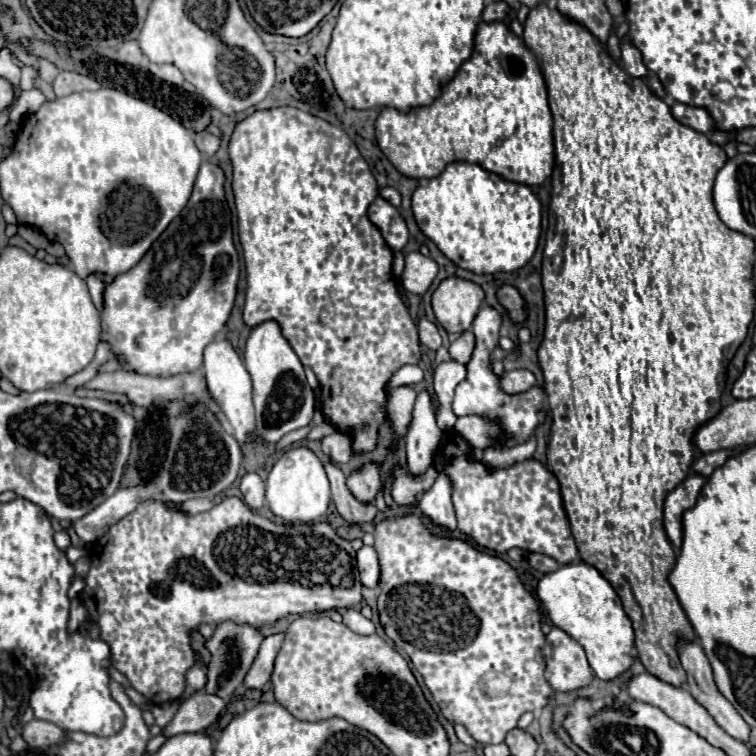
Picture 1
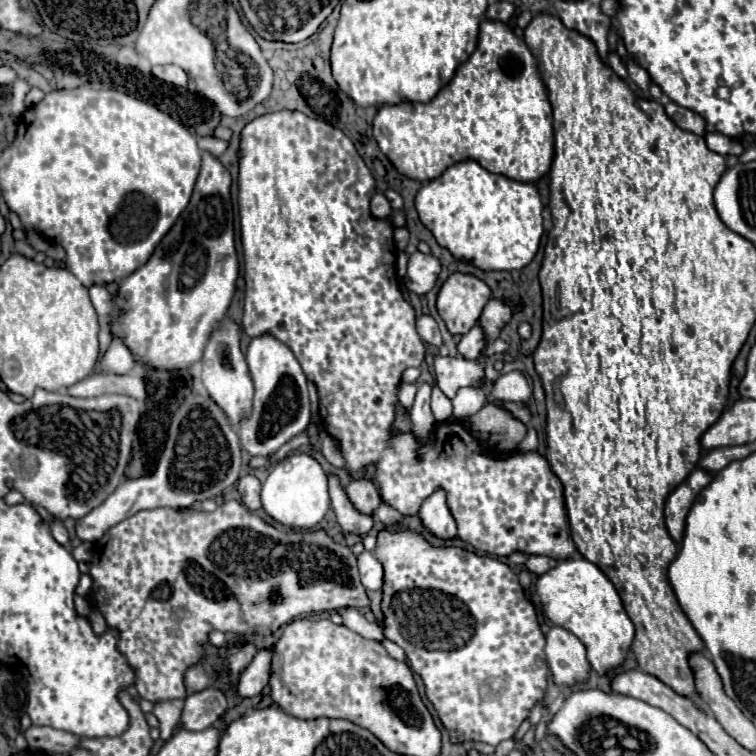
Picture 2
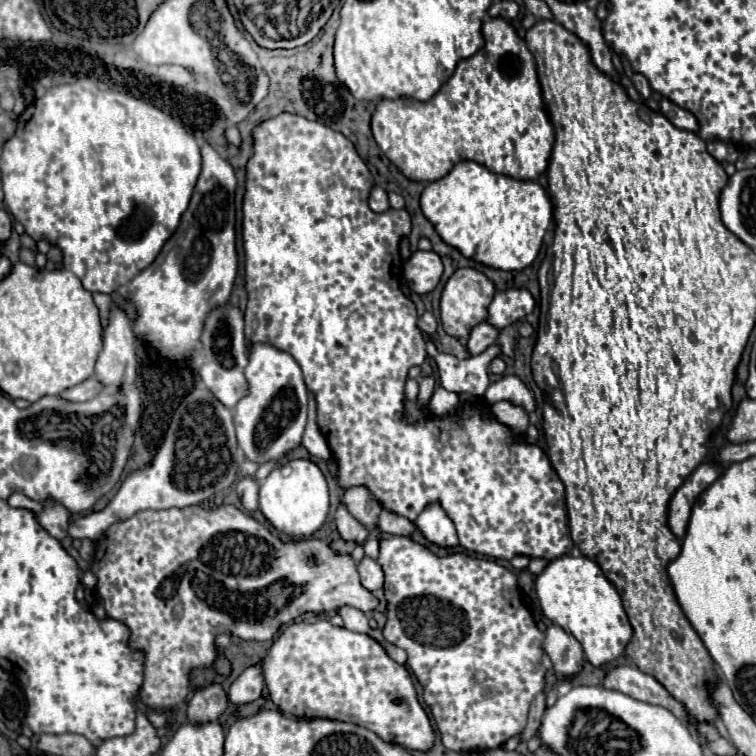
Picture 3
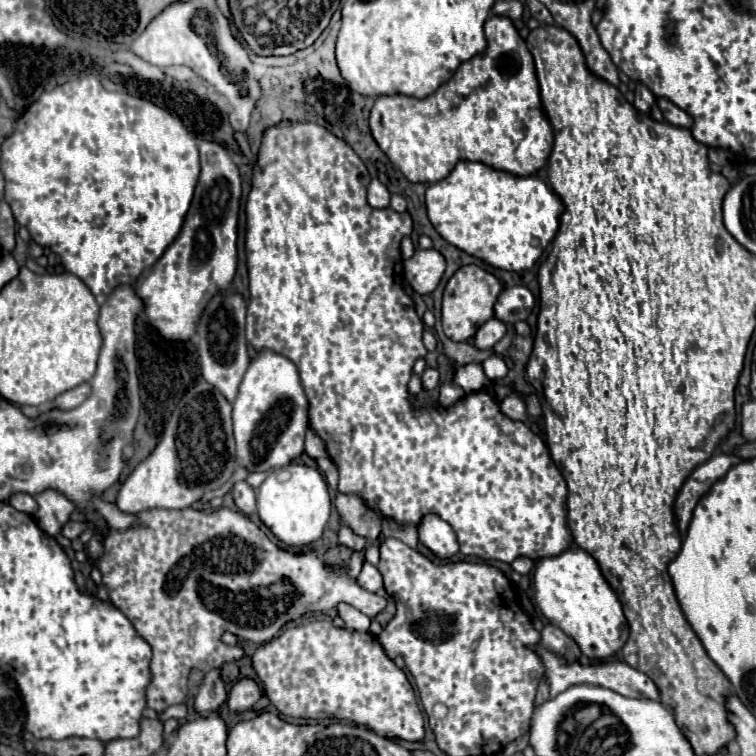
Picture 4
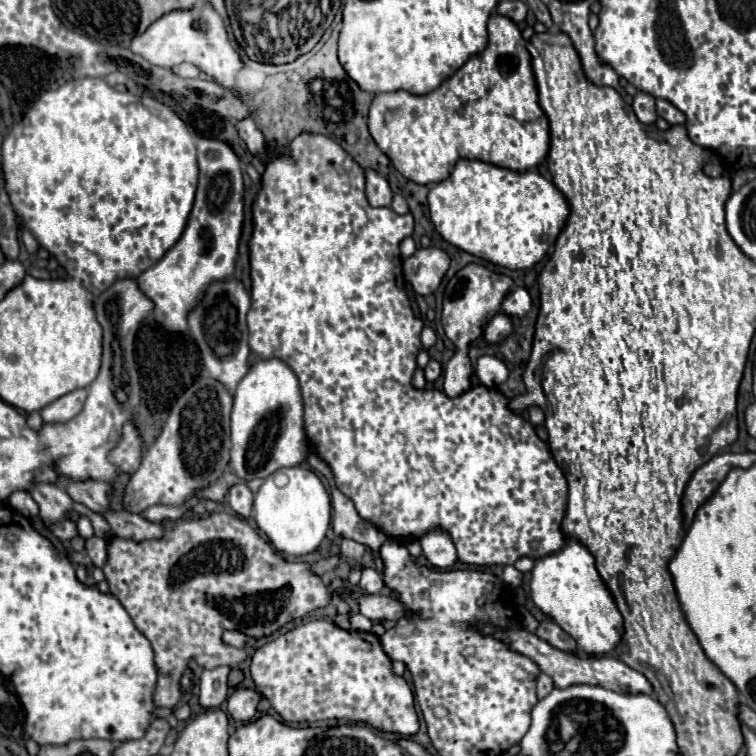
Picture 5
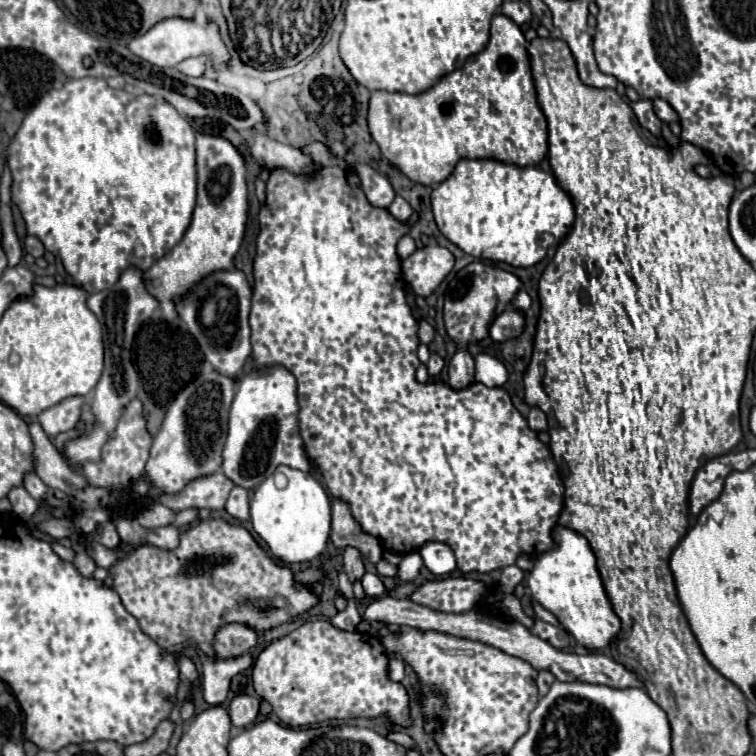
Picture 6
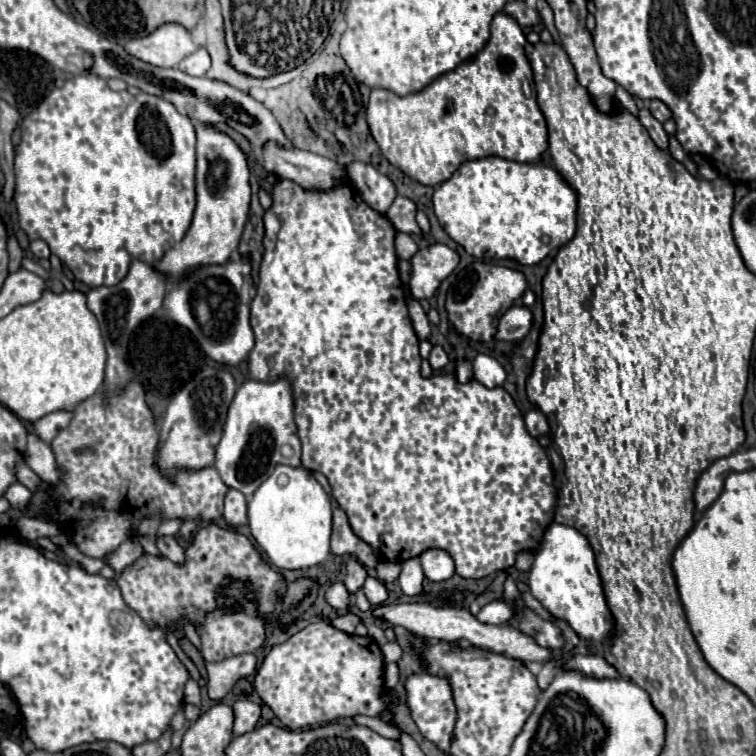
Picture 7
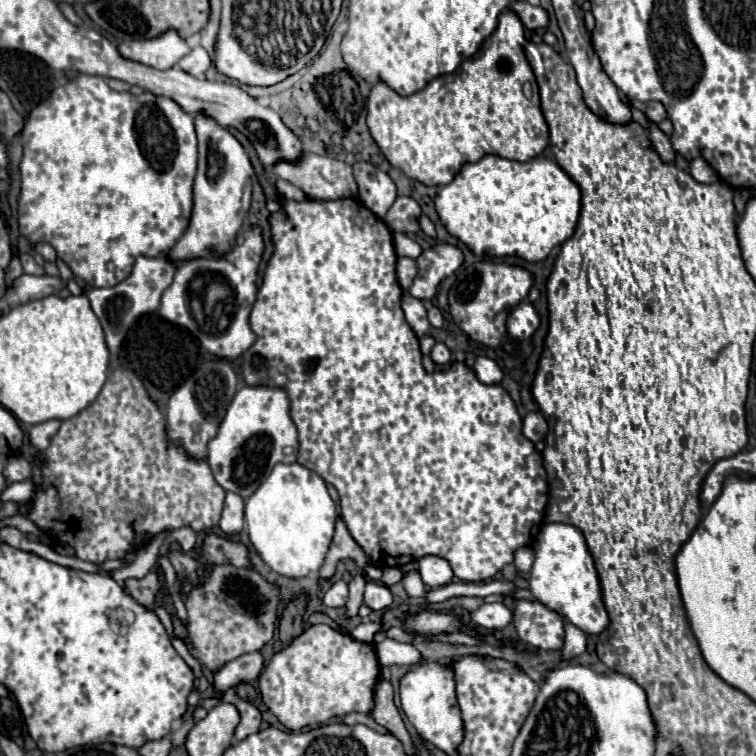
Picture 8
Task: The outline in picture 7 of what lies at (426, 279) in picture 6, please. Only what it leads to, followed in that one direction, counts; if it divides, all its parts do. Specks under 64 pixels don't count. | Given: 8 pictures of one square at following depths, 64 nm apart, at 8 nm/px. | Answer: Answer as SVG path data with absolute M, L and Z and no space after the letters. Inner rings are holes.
M432 244L422 250L418 250L410 258L410 292L414 298L432 298L438 290L440 282L458 266L458 254L444 246L444 244Z

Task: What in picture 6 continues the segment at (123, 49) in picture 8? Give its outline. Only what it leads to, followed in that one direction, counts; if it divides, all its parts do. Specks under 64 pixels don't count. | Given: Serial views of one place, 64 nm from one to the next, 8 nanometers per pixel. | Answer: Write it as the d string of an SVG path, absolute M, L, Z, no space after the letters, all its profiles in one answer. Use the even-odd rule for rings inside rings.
M166 18L166 20L160 20L158 24L152 26L152 30L148 30L144 36L138 36L130 42L130 50L156 64L156 66L166 66L166 68L174 68L176 64L180 64L182 60L186 58L192 58L192 56L206 56L208 58L208 66L212 68L226 68L228 66L228 60L230 60L230 54L220 38L220 32L218 32L218 26L214 22L208 22L208 24L198 24L194 20L188 20L188 18Z

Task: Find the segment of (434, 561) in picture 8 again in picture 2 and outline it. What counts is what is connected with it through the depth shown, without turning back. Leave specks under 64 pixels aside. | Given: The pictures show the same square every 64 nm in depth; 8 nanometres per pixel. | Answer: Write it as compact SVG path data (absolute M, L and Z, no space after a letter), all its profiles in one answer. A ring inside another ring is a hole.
M438 488L434 494L430 494L422 502L420 518L434 536L438 536L438 538L454 538L456 536L456 522L446 504L446 492L442 488Z

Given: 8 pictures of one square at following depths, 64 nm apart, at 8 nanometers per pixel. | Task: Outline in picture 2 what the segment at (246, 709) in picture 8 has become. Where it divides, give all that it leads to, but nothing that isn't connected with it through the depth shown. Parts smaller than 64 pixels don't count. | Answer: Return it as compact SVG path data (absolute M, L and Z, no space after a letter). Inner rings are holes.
M264 648L254 656L254 660L242 672L242 676L234 688L238 696L248 698L248 696L256 696L262 692L262 688L270 680L270 660L272 660L272 648Z

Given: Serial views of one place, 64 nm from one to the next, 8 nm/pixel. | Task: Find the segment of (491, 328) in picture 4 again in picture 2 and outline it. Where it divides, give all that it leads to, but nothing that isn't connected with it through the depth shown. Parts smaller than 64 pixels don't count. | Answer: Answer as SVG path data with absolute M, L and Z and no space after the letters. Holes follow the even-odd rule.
M474 326L468 334L462 336L462 340L456 344L456 350L462 358L474 360L480 356L480 350L484 348L484 334L480 334L480 326Z

